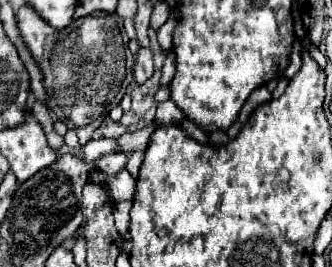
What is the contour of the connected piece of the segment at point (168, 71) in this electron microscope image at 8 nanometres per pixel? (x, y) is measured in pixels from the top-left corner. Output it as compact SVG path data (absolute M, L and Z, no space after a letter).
M169 50L165 58L165 66L163 66L163 84L169 84L173 76L175 76L175 54L173 50Z

